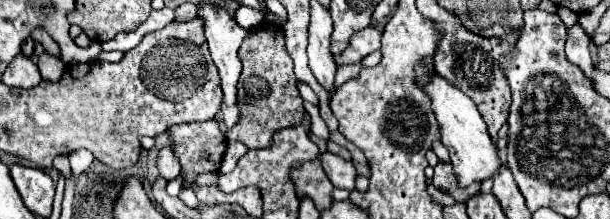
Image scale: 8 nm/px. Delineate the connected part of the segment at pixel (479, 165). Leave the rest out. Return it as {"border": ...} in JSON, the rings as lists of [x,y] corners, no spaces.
{"border":[[[422,65],[416,67],[416,75],[418,79],[424,83],[426,91],[432,97],[432,109],[436,113],[436,119],[440,123],[440,133],[442,133],[442,145],[450,151],[450,163],[452,169],[456,173],[456,181],[462,187],[468,187],[472,183],[482,183],[486,179],[492,179],[498,169],[500,169],[500,159],[498,159],[498,151],[496,145],[492,143],[492,137],[488,135],[486,123],[482,119],[482,115],[478,113],[474,101],[464,95],[456,85],[448,83],[446,79],[442,79],[440,75],[432,77],[430,83],[426,83],[426,69]]]}

